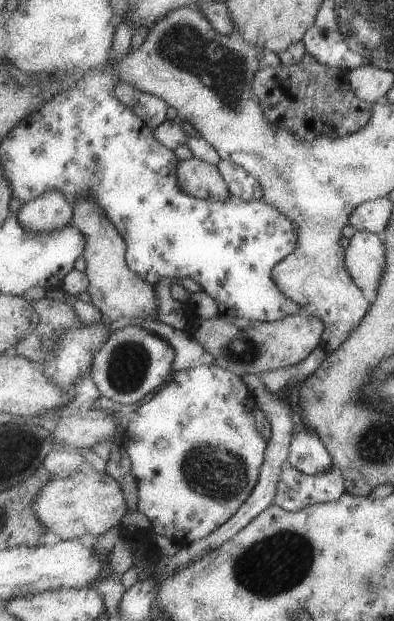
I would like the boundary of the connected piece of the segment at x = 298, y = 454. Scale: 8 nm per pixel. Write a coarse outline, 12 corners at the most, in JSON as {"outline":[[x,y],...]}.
{"outline":[[298,424],[289,465],[318,476],[335,467],[322,436]]}

